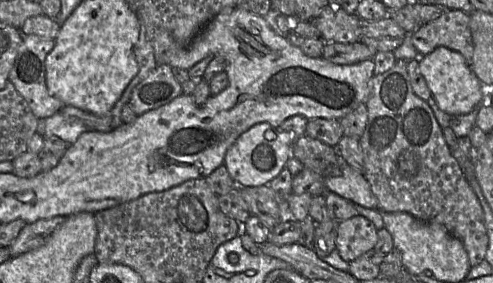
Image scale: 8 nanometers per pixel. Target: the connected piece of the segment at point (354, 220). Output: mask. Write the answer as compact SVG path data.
M356 215L339 221L336 249L340 256L351 262L364 253L372 250L378 242L378 230L367 218Z

